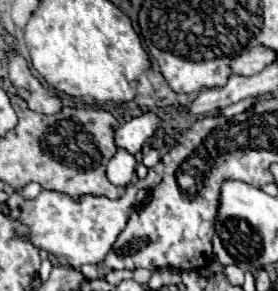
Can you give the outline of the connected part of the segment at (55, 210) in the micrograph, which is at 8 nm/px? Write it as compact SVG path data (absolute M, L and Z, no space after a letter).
M163 146L160 150L159 162L148 170L146 178L140 179L135 185L129 185L124 196L116 200L110 200L106 196L90 196L90 194L84 194L78 200L74 200L54 190L42 190L36 198L24 200L20 206L20 216L16 220L28 228L28 234L26 234L28 242L32 242L36 248L42 248L54 254L58 260L72 266L74 270L80 270L82 264L100 264L106 252L110 252L118 234L124 230L132 214L132 208L136 206L138 190L151 191L161 182L164 174L162 157L168 151L169 148Z

